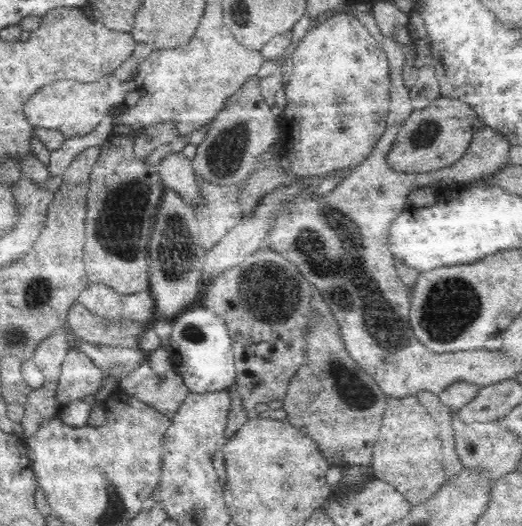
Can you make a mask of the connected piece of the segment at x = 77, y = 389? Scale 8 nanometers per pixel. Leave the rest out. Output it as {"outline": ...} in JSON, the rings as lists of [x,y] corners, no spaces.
{"outline":[[[71,349],[63,360],[59,377],[56,400],[64,406],[94,394],[102,384],[104,371],[90,357]]]}

